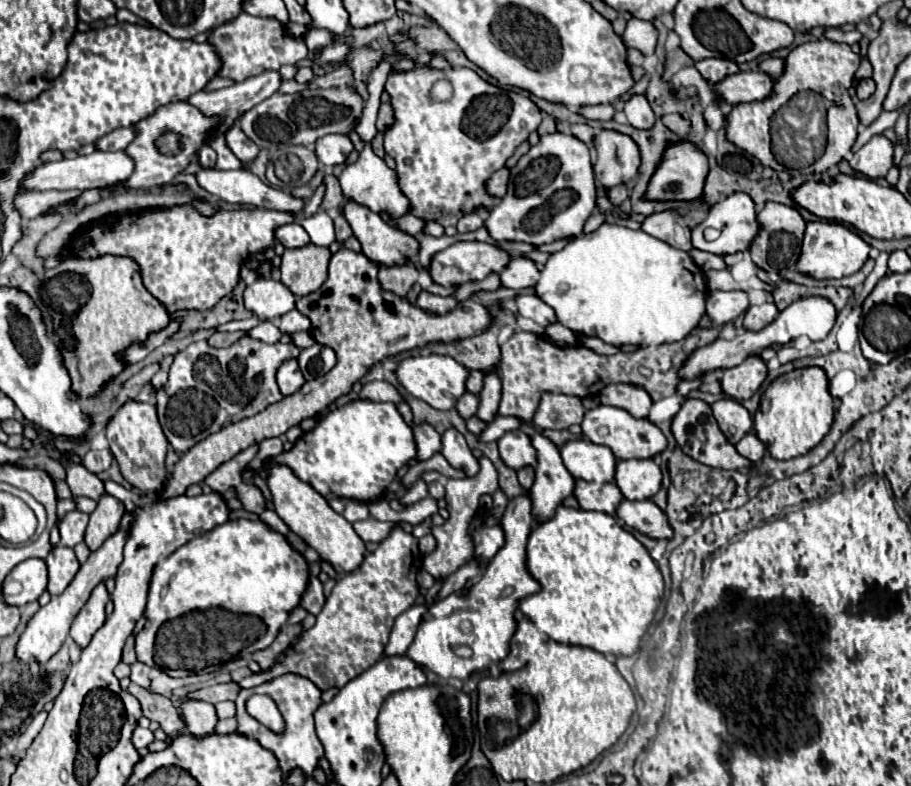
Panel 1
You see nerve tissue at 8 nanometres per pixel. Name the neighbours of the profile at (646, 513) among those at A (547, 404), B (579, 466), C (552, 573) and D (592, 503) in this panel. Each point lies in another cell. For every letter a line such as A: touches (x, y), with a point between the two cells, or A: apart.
A: apart
B: apart
C: touches (618, 520)
D: touches (617, 506)

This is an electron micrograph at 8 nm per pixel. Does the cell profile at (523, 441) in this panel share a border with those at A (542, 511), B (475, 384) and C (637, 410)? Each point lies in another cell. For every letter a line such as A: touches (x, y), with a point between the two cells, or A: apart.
A: touches (533, 447)
B: apart
C: apart

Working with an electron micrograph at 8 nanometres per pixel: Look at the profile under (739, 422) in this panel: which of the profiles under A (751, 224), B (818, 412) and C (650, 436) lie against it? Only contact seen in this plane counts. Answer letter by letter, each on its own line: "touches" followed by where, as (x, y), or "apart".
A: apart
B: touches (752, 423)
C: apart

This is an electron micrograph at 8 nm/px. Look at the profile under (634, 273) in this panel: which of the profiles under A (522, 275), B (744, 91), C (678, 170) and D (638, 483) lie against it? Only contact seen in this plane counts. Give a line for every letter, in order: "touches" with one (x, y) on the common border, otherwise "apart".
A: touches (538, 279)
B: apart
C: apart
D: apart

